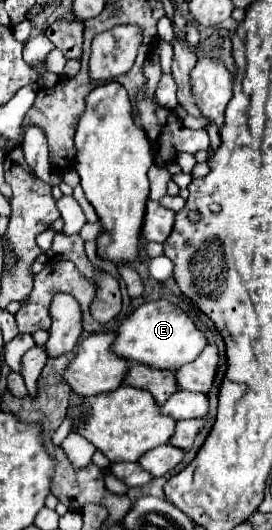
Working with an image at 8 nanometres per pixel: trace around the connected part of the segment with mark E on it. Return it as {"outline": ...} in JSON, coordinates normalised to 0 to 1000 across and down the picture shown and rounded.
{"outline":[[[618,566],[537,570],[507,577],[434,619],[434,638],[419,645],[419,664],[441,664],[463,679],[500,679],[566,694],[654,698],[662,691],[728,675],[728,668],[765,653],[765,638],[713,611],[713,604]]]}

